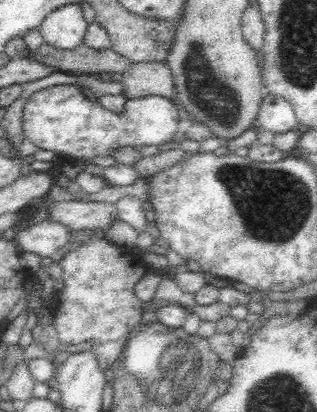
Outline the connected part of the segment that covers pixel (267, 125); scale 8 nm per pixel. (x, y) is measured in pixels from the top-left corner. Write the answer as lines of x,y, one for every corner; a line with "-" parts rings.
271,94
264,95
256,121
259,121
260,128
270,130
274,134
299,128
291,102

